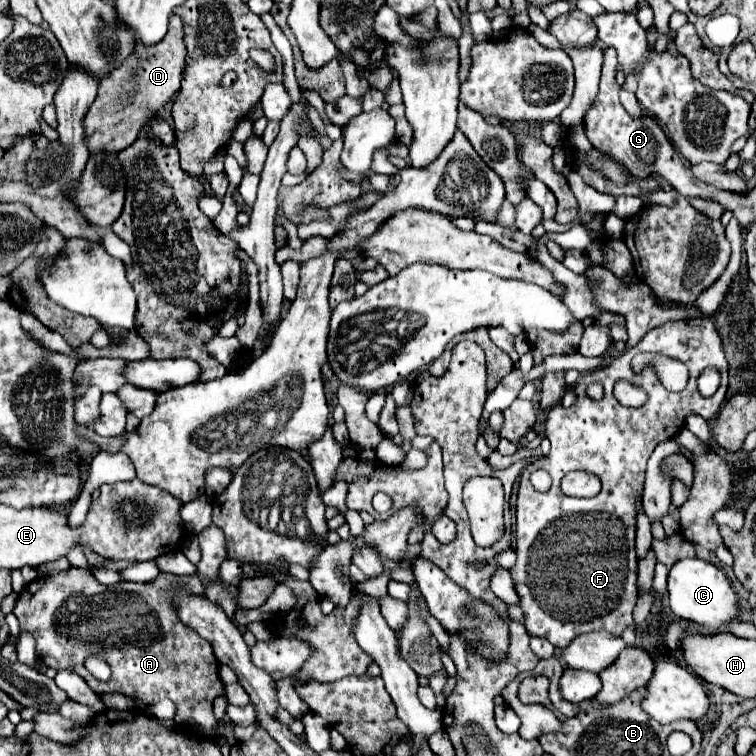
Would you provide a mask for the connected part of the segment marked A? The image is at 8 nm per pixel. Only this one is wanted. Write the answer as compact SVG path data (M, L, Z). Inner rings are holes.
M71 566L71 568L65 570L65 572L59 572L59 574L53 574L53 576L43 576L43 578L37 578L37 580L29 582L29 584L23 588L23 592L19 594L13 614L15 614L17 620L19 620L19 628L21 628L21 630L27 630L29 634L33 634L35 644L37 644L37 656L39 656L39 660L41 660L45 666L55 668L55 670L59 670L59 668L75 668L75 670L87 680L87 684L91 686L91 690L93 690L95 694L121 692L121 694L125 694L125 696L135 696L135 698L139 698L139 700L145 702L145 704L153 704L153 700L169 698L169 700L173 700L175 706L177 706L177 716L175 716L177 724L191 724L191 722L193 722L193 724L195 724L195 732L197 732L201 738L215 740L217 734L219 734L219 724L217 724L217 720L215 720L215 716L213 716L213 698L223 692L223 684L221 684L221 680L219 680L219 664L217 664L217 658L215 658L215 654L213 654L211 644L209 644L207 640L203 640L197 632L193 632L191 628L183 626L181 620L177 618L177 614L173 612L175 608L171 606L171 598L169 598L171 594L167 592L169 578L181 580L181 582L189 584L189 588L193 590L193 594L203 594L203 592L205 592L205 590L203 590L203 584L201 584L201 580L199 580L197 576L181 578L181 576L171 576L171 574L159 574L153 582L145 582L145 584L143 584L143 582L117 582L117 584L111 584L111 586L103 586L103 584L99 584L97 580L93 580L93 574L91 574L89 570ZM89 656L99 656L99 658L103 658L103 660L109 664L109 668L111 668L111 680L107 680L107 682L97 680L93 674L89 674L89 672L85 670L83 662L85 662Z

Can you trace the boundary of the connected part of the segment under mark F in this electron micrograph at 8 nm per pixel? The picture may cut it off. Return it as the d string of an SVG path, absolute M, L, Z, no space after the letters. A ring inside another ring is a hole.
M669 320L645 334L637 346L623 352L609 366L579 378L573 390L577 392L577 402L571 408L557 404L547 414L545 436L551 442L551 452L539 462L525 466L521 472L515 522L517 562L509 570L525 616L525 630L529 636L547 638L557 648L565 648L569 640L579 634L607 630L615 636L623 636L625 628L637 628L633 620L633 608L639 598L635 498L643 490L647 460L655 446L673 438L683 428L689 412L711 420L723 406L727 392L727 360L721 348L721 336L711 320ZM641 352L663 354L683 362L689 368L685 390L665 390L653 366L635 374L631 358ZM707 366L715 366L721 374L719 390L711 398L703 398L697 390L697 378ZM619 380L627 380L645 390L647 402L639 408L621 406L613 394L613 386ZM593 382L603 386L601 400L587 396L587 386ZM577 468L593 472L601 480L601 494L593 498L571 498L561 492L561 478ZM535 470L547 470L553 478L553 486L547 494L533 488L529 476Z

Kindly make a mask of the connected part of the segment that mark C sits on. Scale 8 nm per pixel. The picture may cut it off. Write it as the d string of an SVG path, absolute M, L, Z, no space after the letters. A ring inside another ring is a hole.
M683 558L683 560L675 562L669 570L667 592L669 592L669 602L671 602L673 614L711 628L711 632L707 632L707 634L727 632L727 624L737 616L735 592L725 576L725 572L711 562L705 562L699 558Z

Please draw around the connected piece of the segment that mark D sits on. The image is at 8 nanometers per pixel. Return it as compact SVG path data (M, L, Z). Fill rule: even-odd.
M173 14L169 18L169 32L159 44L145 48L145 52L133 52L133 56L129 56L117 70L101 76L99 94L83 116L83 130L91 154L117 154L131 146L139 138L141 130L151 122L153 114L163 110L179 92L187 58L183 36L183 20ZM131 70L137 72L135 80L129 76Z

